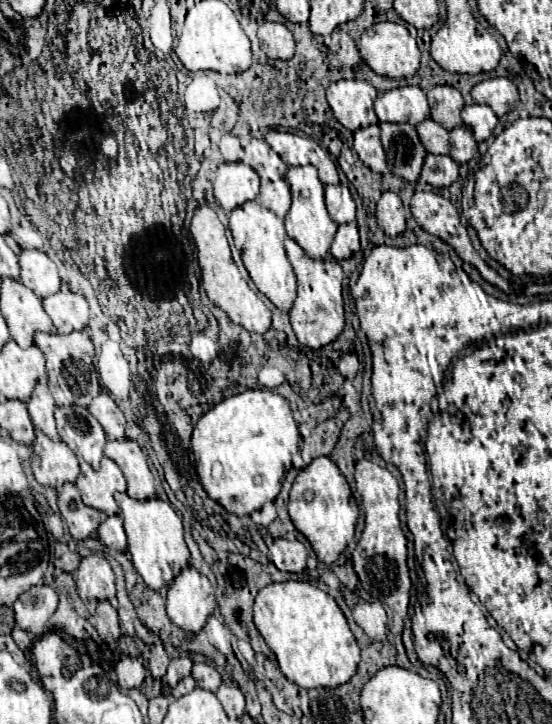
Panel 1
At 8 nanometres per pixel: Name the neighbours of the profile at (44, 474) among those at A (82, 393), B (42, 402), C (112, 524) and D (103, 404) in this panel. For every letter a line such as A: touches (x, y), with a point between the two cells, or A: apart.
A: apart
B: touches (47, 435)
C: apart
D: apart

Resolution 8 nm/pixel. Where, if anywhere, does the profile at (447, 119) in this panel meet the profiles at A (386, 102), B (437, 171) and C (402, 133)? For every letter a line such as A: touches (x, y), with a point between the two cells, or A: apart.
A: touches (428, 104)
B: apart
C: apart

